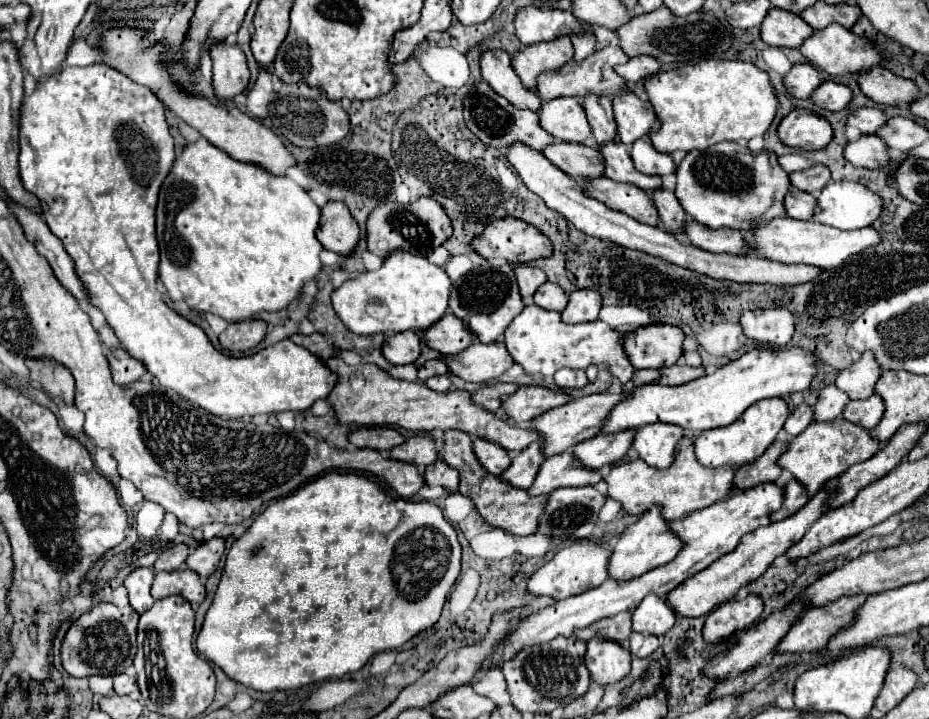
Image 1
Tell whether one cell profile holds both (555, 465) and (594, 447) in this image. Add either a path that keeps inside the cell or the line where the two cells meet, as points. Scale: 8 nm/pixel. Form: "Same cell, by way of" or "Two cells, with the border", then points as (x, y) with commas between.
Two cells, with the border (571, 451), (571, 453), (575, 456), (575, 459), (578, 459), (580, 461), (580, 464), (582, 464), (584, 468), (593, 471), (599, 471)

